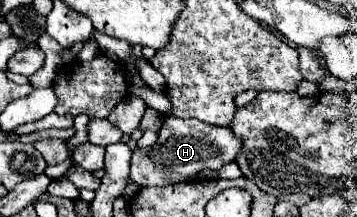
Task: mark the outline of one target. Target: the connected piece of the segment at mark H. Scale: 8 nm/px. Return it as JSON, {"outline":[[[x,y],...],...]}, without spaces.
{"outline":[[[174,115],[164,117],[164,125],[160,129],[158,141],[154,143],[154,151],[136,149],[132,153],[130,163],[130,179],[140,187],[164,187],[180,181],[198,179],[198,175],[206,169],[220,169],[222,165],[236,159],[240,151],[240,139],[232,135],[230,127],[216,127],[196,119],[178,119]]]}

